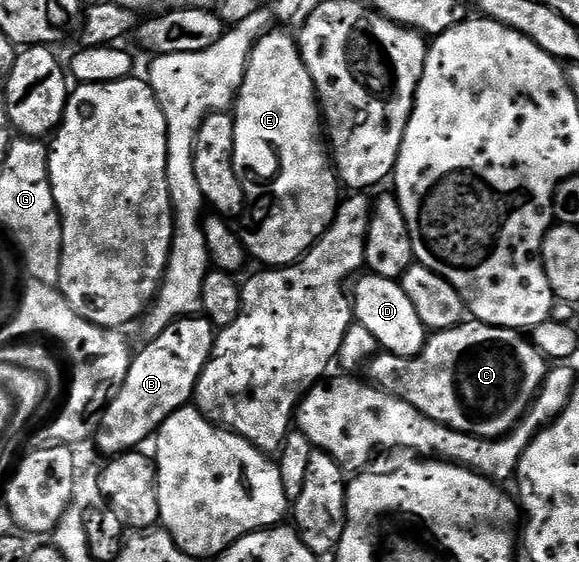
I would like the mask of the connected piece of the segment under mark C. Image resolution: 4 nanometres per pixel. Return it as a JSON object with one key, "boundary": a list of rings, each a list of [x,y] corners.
{"boundary":[[[474,319],[452,329],[432,332],[425,347],[416,357],[398,357],[380,351],[371,358],[370,380],[386,393],[392,393],[403,401],[408,401],[417,411],[442,425],[453,427],[462,433],[472,433],[478,437],[501,437],[510,431],[539,393],[547,377],[549,362],[541,351],[518,329],[502,329]]]}

